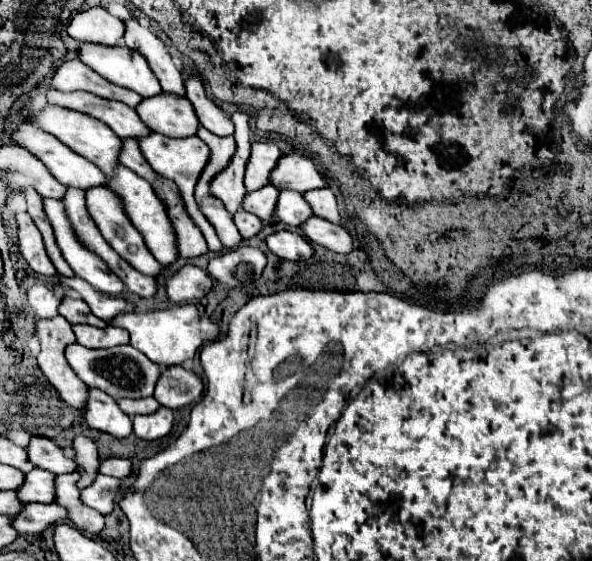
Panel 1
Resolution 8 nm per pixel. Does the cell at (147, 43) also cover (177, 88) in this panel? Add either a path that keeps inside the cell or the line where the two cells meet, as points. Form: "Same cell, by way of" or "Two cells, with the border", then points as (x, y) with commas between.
Same cell, by way of (175, 80)

